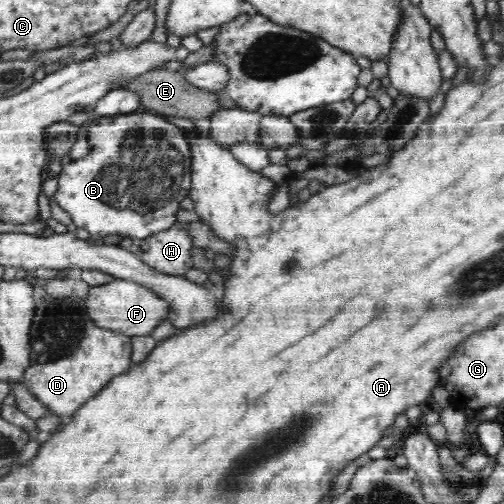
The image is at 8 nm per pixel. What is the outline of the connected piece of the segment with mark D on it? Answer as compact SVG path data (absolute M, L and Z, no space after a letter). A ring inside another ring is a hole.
M47 295L45 298L35 300L35 304L35 318L29 331L30 366L24 372L24 384L37 400L50 409L50 412L60 417L72 418L76 410L80 410L80 407L84 406L90 398L96 397L96 394L99 394L114 376L120 376L130 370L131 338L96 326L87 318L81 306L82 302L76 296L52 298Z

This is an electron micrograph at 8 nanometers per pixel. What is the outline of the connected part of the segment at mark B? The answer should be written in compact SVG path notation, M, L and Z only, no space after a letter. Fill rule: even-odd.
M139 110L94 117L87 126L87 140L91 148L89 155L80 159L64 155L61 158L62 170L57 175L59 185L55 200L71 216L72 227L88 230L91 241L108 234L145 239L180 222L176 214L180 214L180 202L188 198L192 182L191 144L184 129L156 112Z

